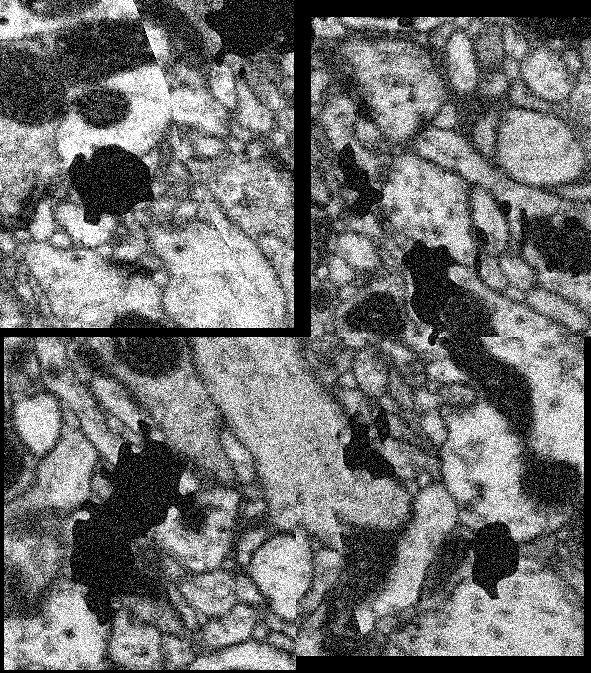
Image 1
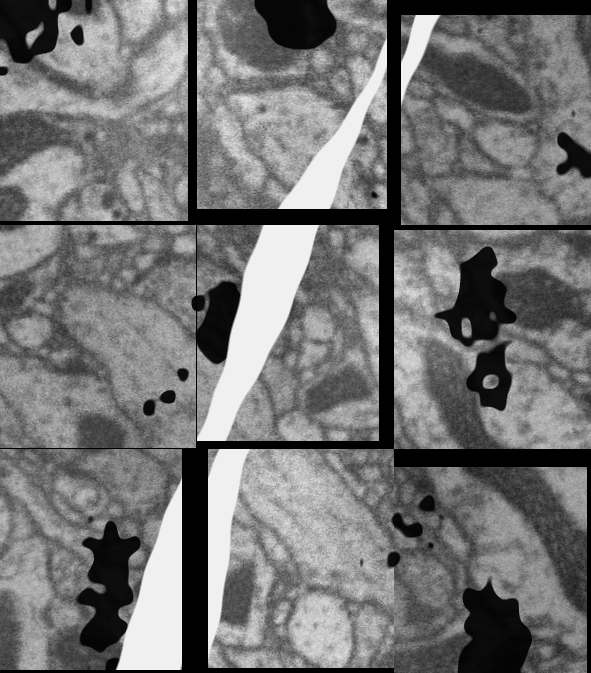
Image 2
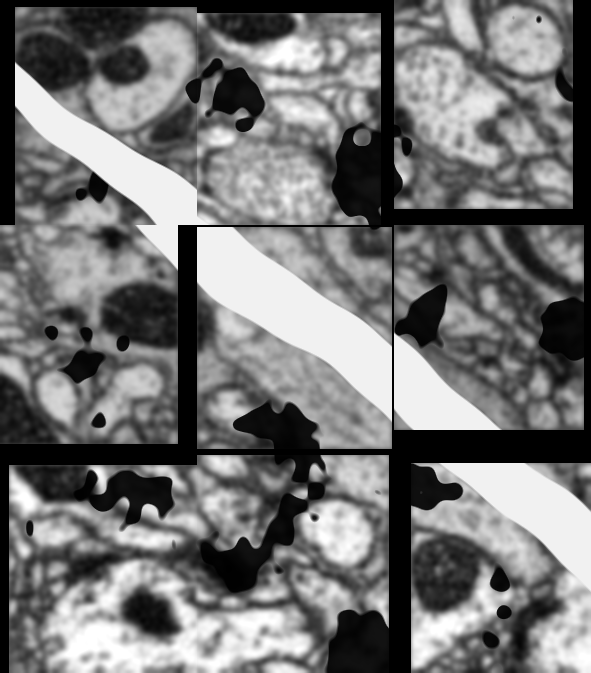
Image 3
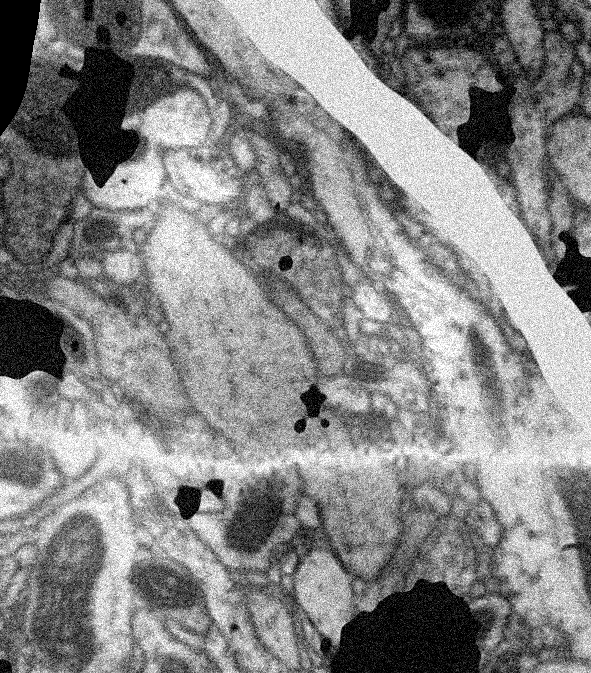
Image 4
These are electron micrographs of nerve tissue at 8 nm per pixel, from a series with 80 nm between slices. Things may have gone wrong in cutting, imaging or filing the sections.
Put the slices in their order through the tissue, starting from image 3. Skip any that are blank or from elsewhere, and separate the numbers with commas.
3, 1, 2, 4

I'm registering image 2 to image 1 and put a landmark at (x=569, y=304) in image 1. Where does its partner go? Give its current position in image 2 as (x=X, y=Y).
(x=541, y=348)

